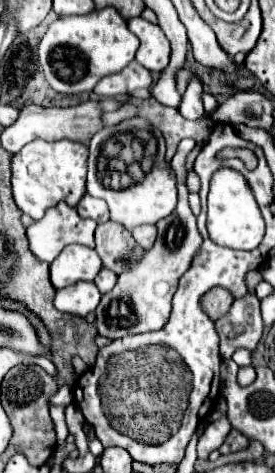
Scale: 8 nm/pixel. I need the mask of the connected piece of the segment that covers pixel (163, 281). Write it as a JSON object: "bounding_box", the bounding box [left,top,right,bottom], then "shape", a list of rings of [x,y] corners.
{"bounding_box":[95,139,203,339],"shape":[[[183,139],[177,147],[175,157],[171,159],[171,167],[177,171],[177,181],[179,181],[179,203],[171,215],[163,217],[157,223],[159,235],[155,245],[145,253],[145,257],[139,263],[135,263],[131,271],[119,275],[119,281],[113,287],[113,291],[103,295],[99,307],[95,309],[95,315],[97,315],[95,325],[99,335],[103,337],[121,339],[127,335],[159,331],[169,319],[171,299],[177,289],[177,281],[191,267],[191,261],[203,243],[195,225],[195,215],[191,213],[191,207],[187,203],[185,169],[183,169],[185,157],[193,147],[195,147],[193,139]]]}

